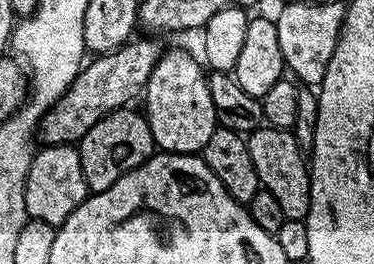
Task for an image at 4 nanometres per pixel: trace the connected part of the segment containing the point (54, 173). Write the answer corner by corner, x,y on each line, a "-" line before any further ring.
48,145
32,156
25,183
25,207
30,220
61,227
65,219
69,219
69,215
73,215
75,208
86,201
88,196
79,150
75,145

